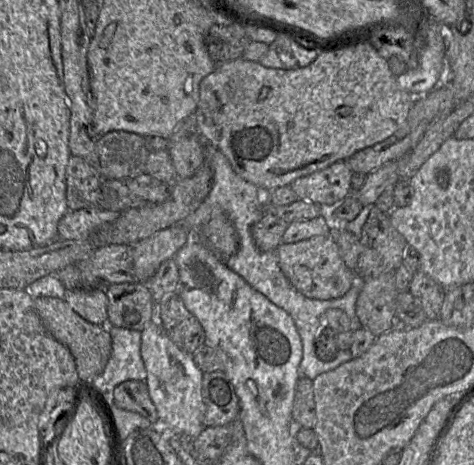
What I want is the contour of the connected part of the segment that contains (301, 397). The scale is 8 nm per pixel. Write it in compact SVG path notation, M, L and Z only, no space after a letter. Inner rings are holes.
M300 376L296 383L292 408L292 419L295 424L295 433L298 429L301 429L301 427L313 429L315 418L312 380L305 376Z

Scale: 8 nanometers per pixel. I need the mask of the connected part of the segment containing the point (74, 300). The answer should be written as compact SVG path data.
M104 286L68 290L64 294L63 301L92 324L105 325L108 323L108 299Z

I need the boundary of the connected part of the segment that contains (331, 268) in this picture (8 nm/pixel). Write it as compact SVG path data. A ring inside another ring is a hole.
M316 235L293 243L280 243L276 248L279 265L291 284L303 295L320 300L343 296L352 286L354 270L349 269L330 235Z

